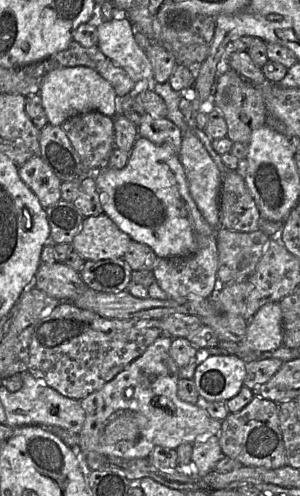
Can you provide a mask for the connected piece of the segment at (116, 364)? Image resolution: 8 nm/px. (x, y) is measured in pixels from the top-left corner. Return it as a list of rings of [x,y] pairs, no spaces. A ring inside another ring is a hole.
[[[61,303],[34,325],[27,371],[61,395],[80,401],[111,381],[163,335],[159,319],[108,319]]]

